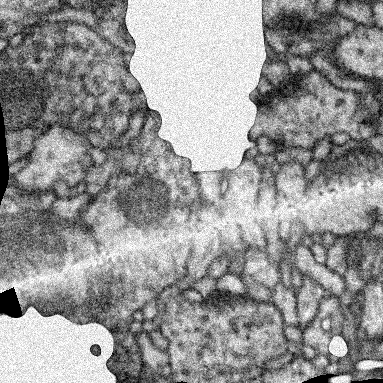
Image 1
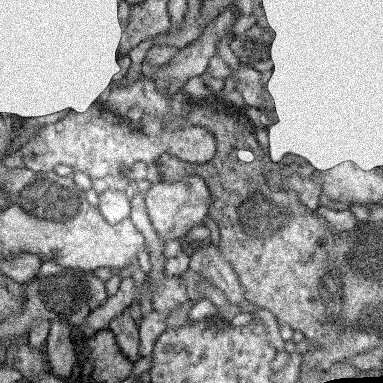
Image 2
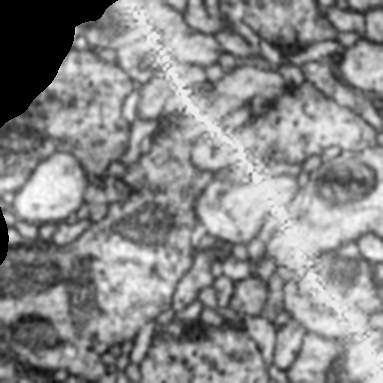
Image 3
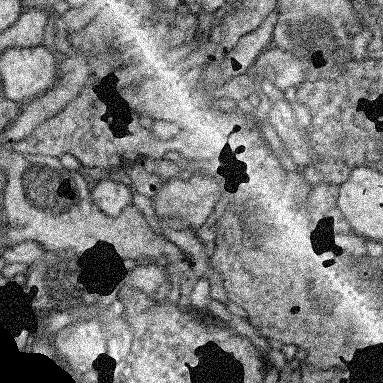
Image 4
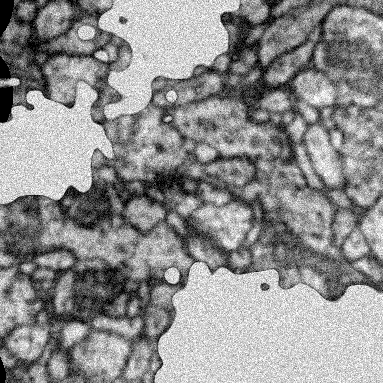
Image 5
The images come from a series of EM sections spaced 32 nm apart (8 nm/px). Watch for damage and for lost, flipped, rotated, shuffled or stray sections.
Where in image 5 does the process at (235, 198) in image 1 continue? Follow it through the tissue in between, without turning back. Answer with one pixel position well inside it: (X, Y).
(226, 226)

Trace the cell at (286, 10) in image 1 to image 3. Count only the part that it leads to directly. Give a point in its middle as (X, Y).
(283, 12)

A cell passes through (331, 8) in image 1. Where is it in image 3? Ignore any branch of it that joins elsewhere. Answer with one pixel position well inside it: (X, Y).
(328, 0)

